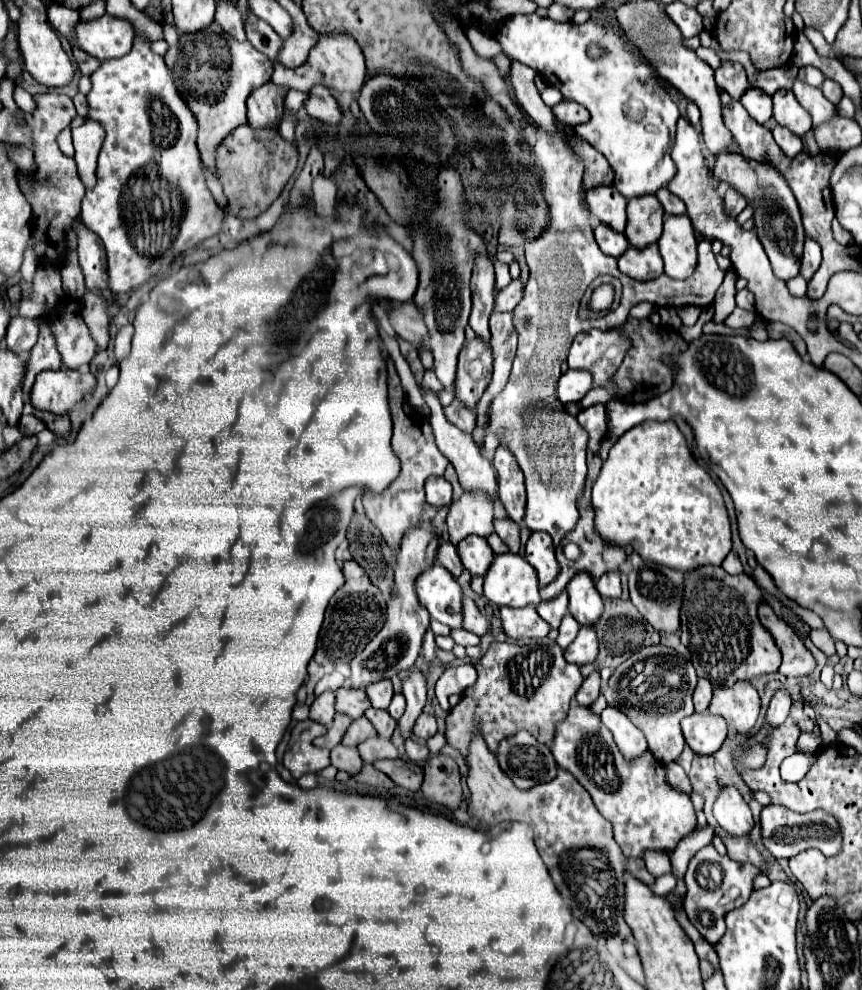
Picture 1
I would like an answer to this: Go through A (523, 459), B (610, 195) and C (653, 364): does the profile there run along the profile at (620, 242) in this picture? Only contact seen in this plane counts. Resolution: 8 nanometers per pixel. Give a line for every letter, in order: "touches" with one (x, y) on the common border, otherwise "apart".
A: touches (598, 244)
B: touches (609, 226)
C: apart

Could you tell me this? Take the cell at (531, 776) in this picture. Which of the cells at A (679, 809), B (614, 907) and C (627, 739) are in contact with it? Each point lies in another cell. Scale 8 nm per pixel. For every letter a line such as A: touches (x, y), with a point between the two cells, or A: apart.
A: touches (553, 756)
B: touches (514, 783)
C: apart

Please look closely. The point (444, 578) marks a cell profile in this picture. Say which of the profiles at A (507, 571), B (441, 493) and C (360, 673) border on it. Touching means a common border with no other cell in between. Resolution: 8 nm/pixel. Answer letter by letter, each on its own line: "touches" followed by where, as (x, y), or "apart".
A: apart
B: apart
C: touches (416, 593)

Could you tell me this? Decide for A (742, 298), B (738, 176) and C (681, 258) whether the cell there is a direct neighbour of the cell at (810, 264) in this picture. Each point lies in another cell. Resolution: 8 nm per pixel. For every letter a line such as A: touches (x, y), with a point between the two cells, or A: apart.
A: apart
B: touches (801, 256)
C: apart

